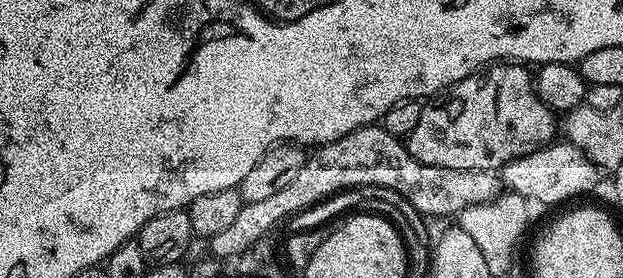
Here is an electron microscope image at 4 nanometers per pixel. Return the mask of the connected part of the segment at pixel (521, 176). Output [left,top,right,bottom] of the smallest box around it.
[501,140,601,206]

